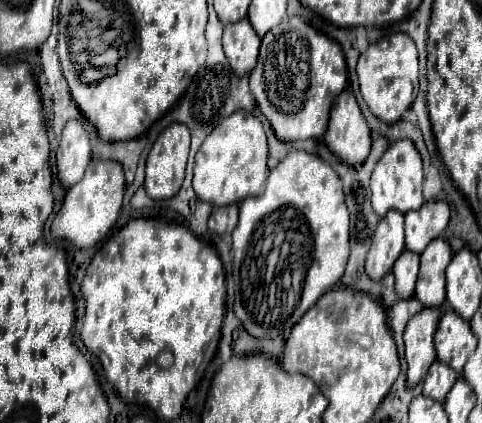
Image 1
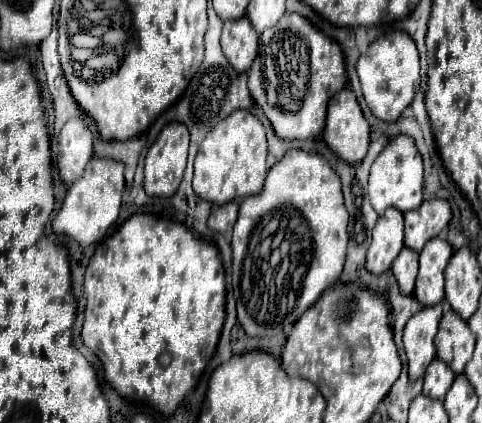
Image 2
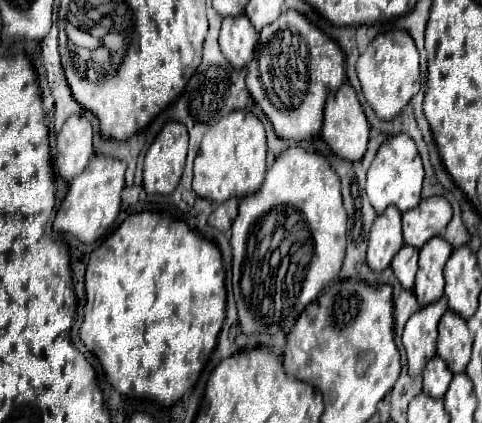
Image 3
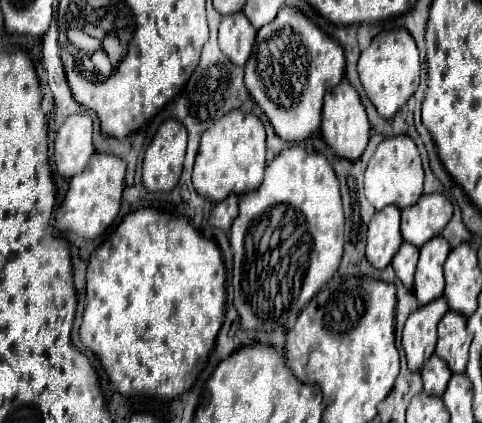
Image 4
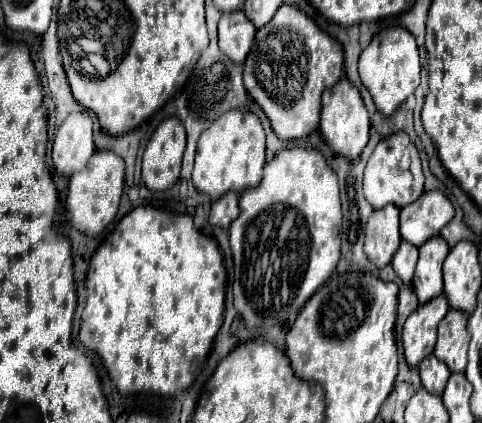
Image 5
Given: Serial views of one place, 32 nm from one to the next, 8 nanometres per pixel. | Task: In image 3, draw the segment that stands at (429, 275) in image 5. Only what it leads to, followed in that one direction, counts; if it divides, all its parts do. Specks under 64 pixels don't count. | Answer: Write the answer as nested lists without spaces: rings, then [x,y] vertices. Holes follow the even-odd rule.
[[[436,236],[420,248],[420,262],[418,262],[418,274],[414,284],[414,294],[420,300],[422,306],[432,304],[432,300],[440,300],[444,294],[444,264],[452,252],[452,246],[442,238]]]

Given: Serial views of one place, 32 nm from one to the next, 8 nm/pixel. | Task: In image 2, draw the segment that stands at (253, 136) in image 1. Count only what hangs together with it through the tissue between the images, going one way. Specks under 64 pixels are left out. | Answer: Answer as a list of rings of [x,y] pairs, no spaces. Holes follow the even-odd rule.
[[[236,110],[232,116],[220,120],[204,138],[194,160],[194,192],[202,200],[226,204],[228,200],[242,200],[260,192],[266,178],[266,132],[262,122],[248,110]]]

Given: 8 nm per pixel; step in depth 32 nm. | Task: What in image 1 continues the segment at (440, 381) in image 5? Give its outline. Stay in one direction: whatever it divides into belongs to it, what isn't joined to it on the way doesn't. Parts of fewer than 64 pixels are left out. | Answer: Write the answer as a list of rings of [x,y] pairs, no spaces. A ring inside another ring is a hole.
[[[436,360],[436,362],[432,362],[432,366],[424,378],[424,392],[422,394],[432,400],[444,402],[452,384],[456,382],[456,378],[458,378],[458,374],[452,368],[448,368],[448,364],[442,364],[440,360]]]

